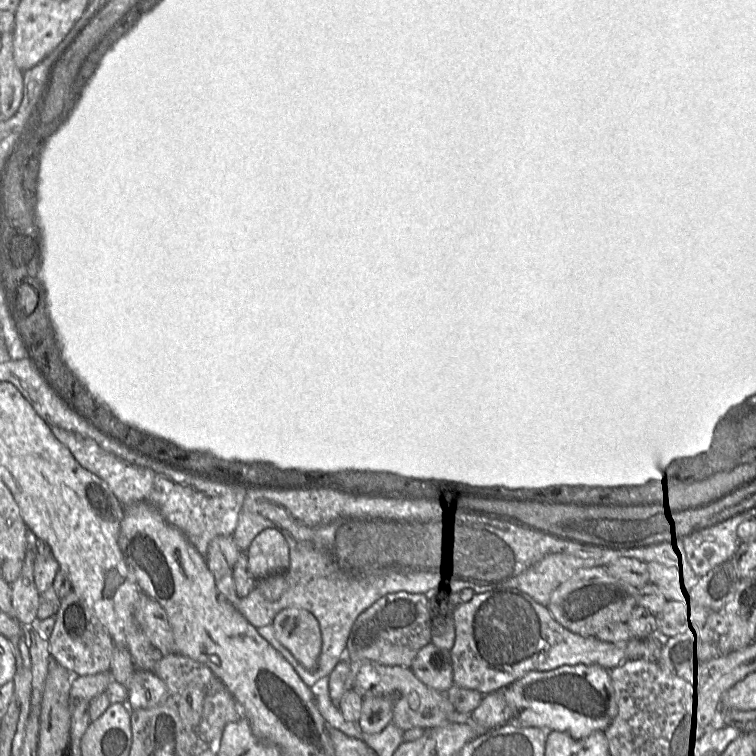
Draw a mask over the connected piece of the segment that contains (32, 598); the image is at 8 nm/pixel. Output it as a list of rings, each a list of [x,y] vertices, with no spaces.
[[[35,547],[28,548],[21,572],[10,585],[14,618],[21,625],[30,625],[37,619],[40,593],[33,575],[36,555]]]

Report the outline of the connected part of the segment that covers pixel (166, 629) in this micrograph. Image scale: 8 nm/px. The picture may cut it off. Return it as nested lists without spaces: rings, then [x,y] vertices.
[[[140,593],[134,608],[135,619],[149,641],[162,655],[174,652],[174,637],[167,614],[155,600]]]

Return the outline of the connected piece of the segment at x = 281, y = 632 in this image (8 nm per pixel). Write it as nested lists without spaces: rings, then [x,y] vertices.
[[[290,607],[273,619],[275,638],[307,670],[314,670],[321,653],[322,638],[316,618],[307,610]]]

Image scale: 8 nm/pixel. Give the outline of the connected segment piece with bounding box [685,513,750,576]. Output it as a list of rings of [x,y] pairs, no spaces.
[[[741,513],[685,537],[685,546],[699,576],[707,574],[735,555],[741,544],[738,527],[746,519],[750,519],[750,513]]]

